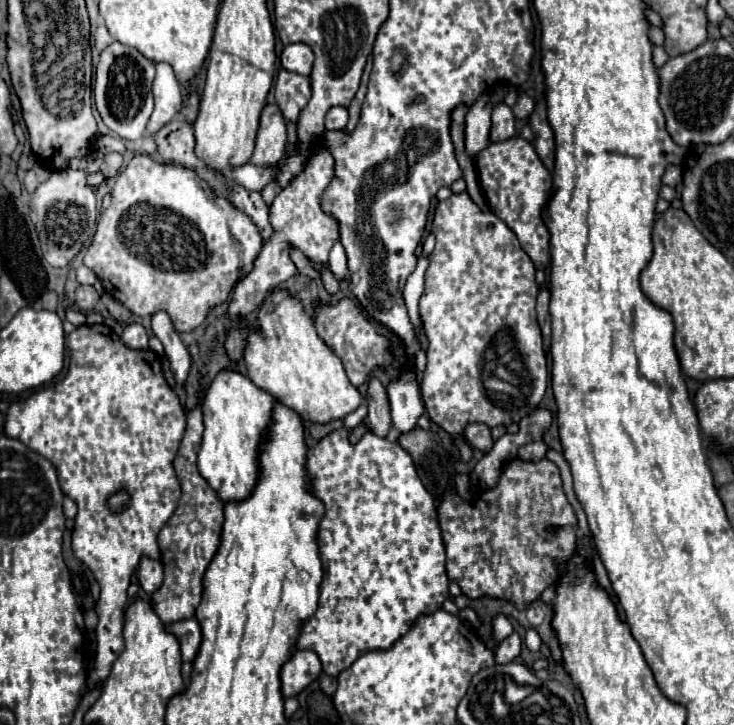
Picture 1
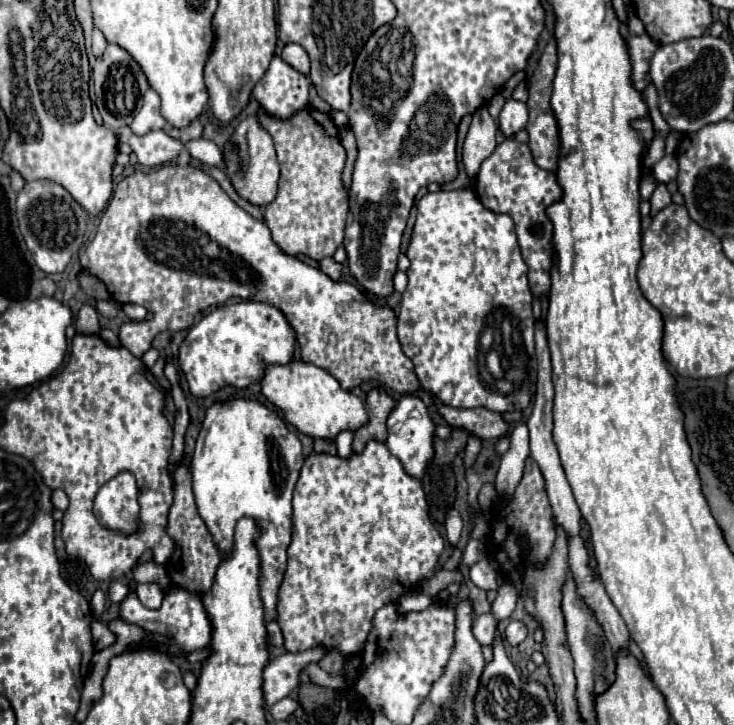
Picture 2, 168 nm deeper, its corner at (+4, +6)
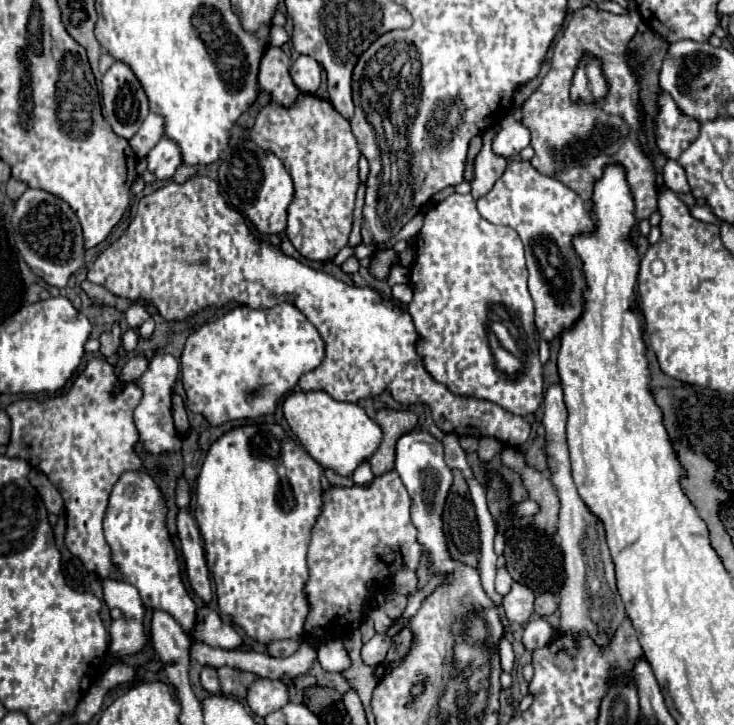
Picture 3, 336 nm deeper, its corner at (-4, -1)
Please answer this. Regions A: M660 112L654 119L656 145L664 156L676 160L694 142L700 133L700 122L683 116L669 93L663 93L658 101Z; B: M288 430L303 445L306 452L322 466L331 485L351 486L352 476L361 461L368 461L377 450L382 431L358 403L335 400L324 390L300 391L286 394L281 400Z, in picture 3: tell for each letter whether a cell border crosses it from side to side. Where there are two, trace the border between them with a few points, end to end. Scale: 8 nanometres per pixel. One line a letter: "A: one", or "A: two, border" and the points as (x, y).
A: one
B: two, border (323, 469), (325, 467), (332, 468), (338, 473), (349, 477)

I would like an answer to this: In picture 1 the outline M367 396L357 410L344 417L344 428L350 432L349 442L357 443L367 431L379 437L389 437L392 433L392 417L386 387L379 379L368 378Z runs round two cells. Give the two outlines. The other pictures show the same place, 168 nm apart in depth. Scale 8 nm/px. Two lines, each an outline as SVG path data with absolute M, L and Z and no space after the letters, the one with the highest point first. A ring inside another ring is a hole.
M370 376L368 378L367 396L365 398L366 405L368 405L367 416L364 417L362 423L357 428L350 430L349 442L351 444L357 443L358 439L367 431L372 431L379 437L389 437L389 429L392 433L392 417L390 415L390 404L386 387L379 379Z
M365 400L360 403L360 406L357 407L357 410L352 411L352 413L348 413L346 417L344 417L344 428L348 431L353 430L353 428L357 428L360 423L362 423L364 417L367 416L368 413L368 405L366 405Z

